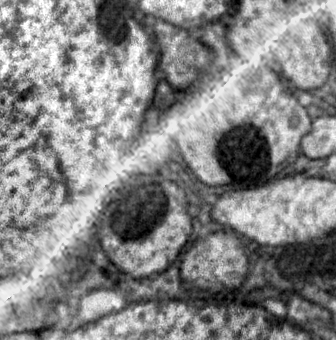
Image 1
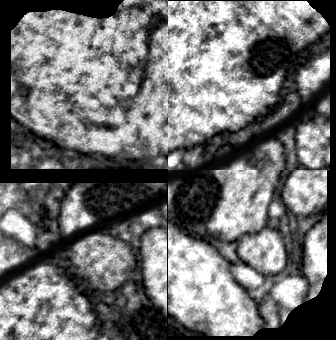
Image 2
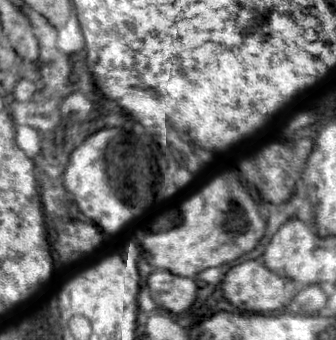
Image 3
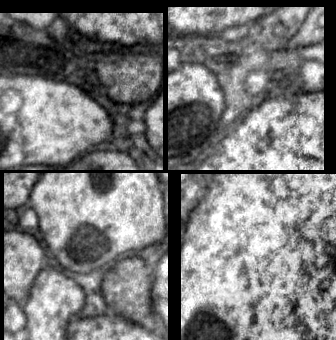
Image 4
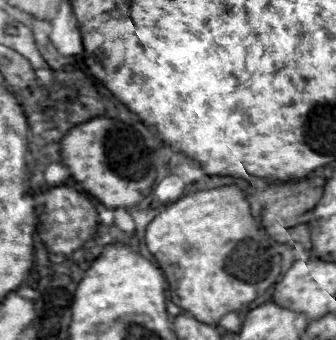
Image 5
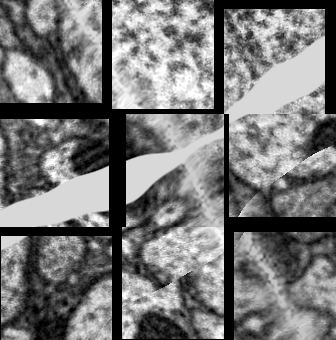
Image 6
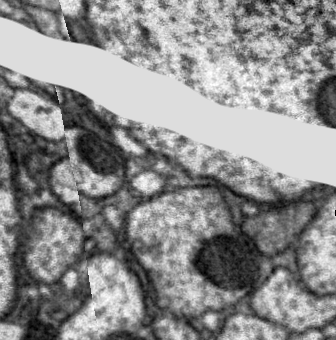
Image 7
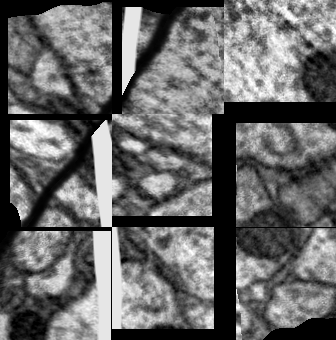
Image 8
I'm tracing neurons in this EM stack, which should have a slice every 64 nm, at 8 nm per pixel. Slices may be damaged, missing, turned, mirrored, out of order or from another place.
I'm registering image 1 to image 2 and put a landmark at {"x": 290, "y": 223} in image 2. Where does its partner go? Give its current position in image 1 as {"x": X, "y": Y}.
{"x": 327, "y": 98}

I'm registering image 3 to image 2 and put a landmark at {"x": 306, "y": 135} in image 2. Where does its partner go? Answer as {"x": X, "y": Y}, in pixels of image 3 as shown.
{"x": 291, "y": 229}

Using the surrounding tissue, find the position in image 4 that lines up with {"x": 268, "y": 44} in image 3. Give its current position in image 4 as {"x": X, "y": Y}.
{"x": 302, "y": 264}

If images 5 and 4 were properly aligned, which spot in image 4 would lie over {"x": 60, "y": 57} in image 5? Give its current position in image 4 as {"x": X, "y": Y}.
{"x": 285, "y": 69}

